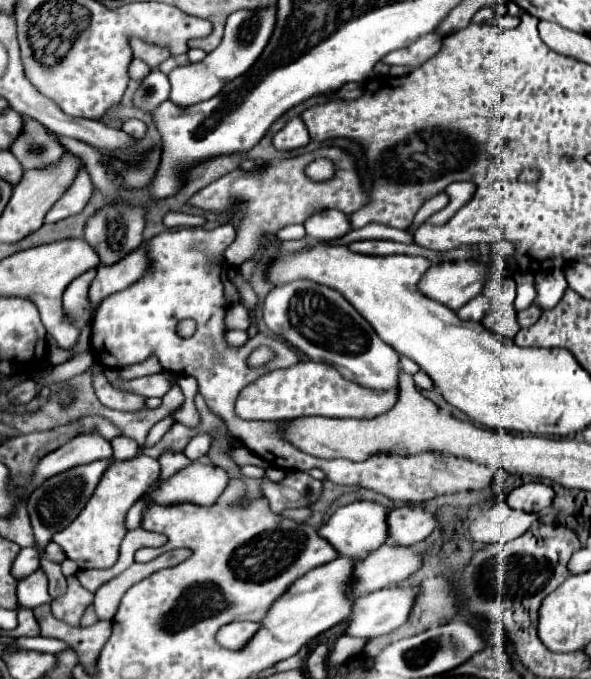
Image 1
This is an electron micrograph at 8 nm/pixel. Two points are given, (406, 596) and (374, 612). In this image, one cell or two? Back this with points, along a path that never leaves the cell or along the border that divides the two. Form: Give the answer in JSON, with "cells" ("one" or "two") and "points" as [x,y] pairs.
{"cells":"one","points":[[390,609]]}

